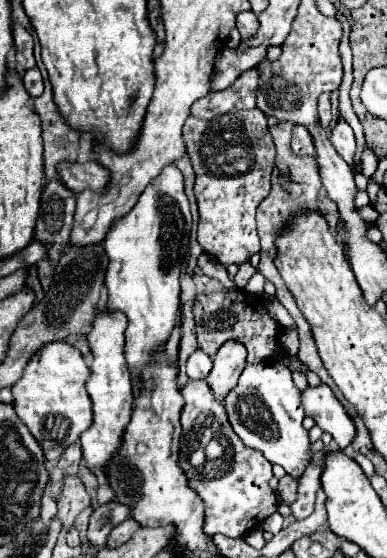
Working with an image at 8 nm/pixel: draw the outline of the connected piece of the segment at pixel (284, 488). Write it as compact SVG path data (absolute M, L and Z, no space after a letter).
M285 475L285 477L281 477L279 479L279 489L277 489L277 495L279 497L289 497L289 501L295 501L295 497L297 497L297 479L293 479L293 477L289 477L289 475Z

